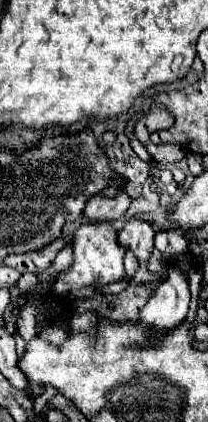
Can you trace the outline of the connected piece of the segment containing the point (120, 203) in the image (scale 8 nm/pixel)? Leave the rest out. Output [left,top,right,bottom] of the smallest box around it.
[84,191,130,221]

